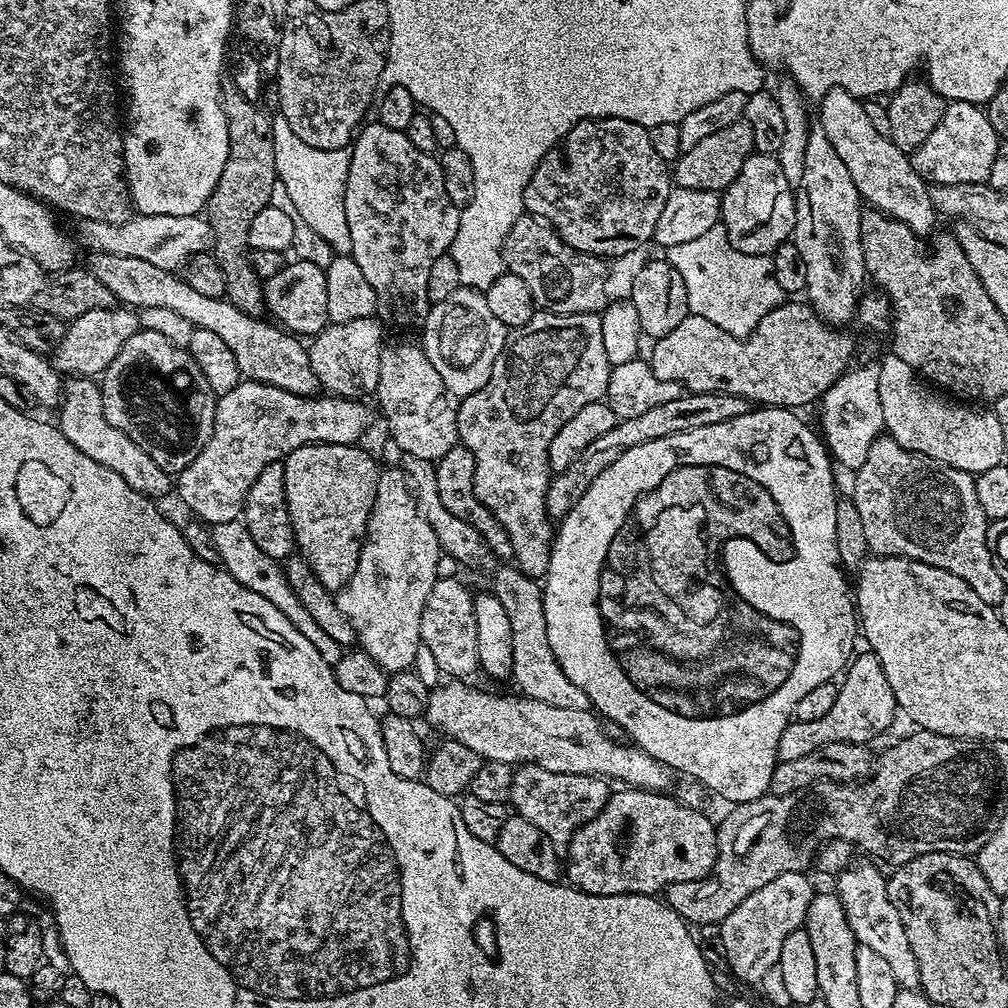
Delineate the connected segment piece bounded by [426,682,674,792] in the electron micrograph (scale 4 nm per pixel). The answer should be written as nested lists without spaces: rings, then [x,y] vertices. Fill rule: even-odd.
[[[448,682],[445,688],[433,687],[428,693],[428,704],[426,709],[426,719],[437,728],[449,740],[457,740],[462,742],[462,746],[470,746],[470,750],[474,750],[474,754],[478,754],[483,761],[493,760],[494,762],[508,763],[513,766],[521,764],[533,764],[534,766],[542,766],[542,770],[554,770],[554,774],[582,774],[583,776],[603,776],[609,782],[621,780],[621,785],[630,788],[643,788],[645,792],[664,792],[672,784],[674,773],[672,769],[666,767],[662,762],[658,762],[658,758],[654,758],[650,754],[646,754],[635,746],[629,746],[627,743],[619,744],[616,740],[611,740],[610,737],[604,733],[605,725],[591,711],[585,708],[563,708],[562,706],[550,706],[541,700],[529,700],[523,694],[515,694],[516,696],[491,696],[488,692],[479,692],[476,688],[471,688],[468,682]]]

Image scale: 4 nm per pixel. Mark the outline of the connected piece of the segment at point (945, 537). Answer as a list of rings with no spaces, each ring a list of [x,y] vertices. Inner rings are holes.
[[[887,434],[877,437],[870,446],[866,462],[855,469],[856,481],[851,500],[858,506],[858,515],[862,517],[862,527],[866,533],[868,551],[873,556],[905,556],[918,562],[926,562],[930,566],[938,566],[938,570],[950,570],[950,574],[962,578],[982,602],[998,606],[1006,594],[1006,586],[994,570],[992,555],[988,549],[988,515],[978,503],[976,477],[966,470],[948,468],[934,458],[923,456],[917,452],[906,450],[894,442]]]

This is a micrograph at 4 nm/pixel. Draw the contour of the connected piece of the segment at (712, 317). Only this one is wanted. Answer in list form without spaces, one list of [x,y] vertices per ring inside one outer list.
[[[723,223],[710,226],[706,234],[690,242],[670,246],[666,259],[678,274],[682,274],[682,282],[686,282],[689,313],[714,322],[714,326],[722,326],[726,334],[747,338],[770,310],[785,303],[786,294],[774,278],[771,256],[742,254],[742,250],[734,250]]]

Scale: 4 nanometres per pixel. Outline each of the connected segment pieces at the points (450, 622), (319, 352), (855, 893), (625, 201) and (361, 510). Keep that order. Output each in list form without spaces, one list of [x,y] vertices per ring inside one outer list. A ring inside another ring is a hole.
[[[438,578],[430,590],[430,598],[422,610],[422,622],[420,623],[420,643],[423,651],[432,655],[432,660],[448,675],[448,678],[468,678],[468,675],[479,669],[478,662],[478,622],[474,622],[474,596],[468,593],[464,584],[456,580],[444,580]]]
[[[367,316],[354,318],[354,322],[329,323],[311,337],[307,345],[308,357],[320,388],[333,396],[371,397],[378,386],[379,360],[386,347],[383,330],[385,331],[376,316]]]
[[[856,862],[845,868],[839,873],[837,880],[840,881],[834,887],[835,891],[849,920],[850,930],[856,935],[857,945],[870,947],[879,957],[883,957],[901,989],[919,989],[918,962],[914,958],[914,950],[910,950],[910,942],[906,938],[902,918],[898,918],[898,910],[894,910],[894,902],[890,902],[885,873],[880,873],[875,868],[877,865],[872,864]]]
[[[626,118],[583,120],[575,124],[565,134],[563,140],[544,155],[542,162],[538,162],[538,166],[534,170],[530,182],[526,182],[524,210],[527,215],[535,216],[536,219],[549,224],[574,250],[601,258],[609,258],[608,256],[628,256],[631,252],[638,251],[644,243],[649,243],[652,240],[654,226],[658,226],[658,217],[662,215],[662,206],[666,206],[666,198],[672,193],[673,187],[674,180],[670,175],[669,165],[662,158],[658,158],[658,153],[654,151],[654,146],[650,143],[650,134],[647,128],[643,128],[638,122],[626,122]]]
[[[307,444],[298,450],[294,450],[289,456],[284,457],[282,461],[284,473],[286,474],[286,506],[292,519],[292,529],[294,530],[298,554],[307,562],[310,570],[314,570],[318,582],[322,582],[322,586],[326,586],[326,590],[330,590],[334,594],[344,588],[346,582],[350,582],[350,578],[354,578],[354,570],[358,570],[358,558],[362,554],[370,510],[374,506],[374,494],[378,494],[378,478],[382,471],[381,465],[376,465],[375,458],[366,449],[360,447],[356,444]]]

